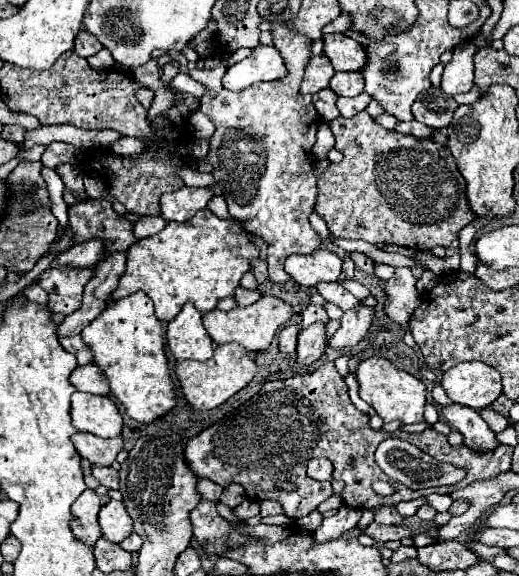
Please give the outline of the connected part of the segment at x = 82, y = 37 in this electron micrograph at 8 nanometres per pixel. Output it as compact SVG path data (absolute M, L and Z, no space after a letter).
M81 29L77 33L77 37L75 37L75 53L79 57L91 57L91 55L95 55L101 49L103 49L103 45L91 33L87 33L85 29Z

